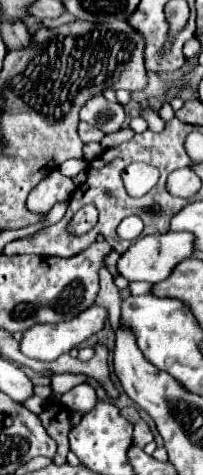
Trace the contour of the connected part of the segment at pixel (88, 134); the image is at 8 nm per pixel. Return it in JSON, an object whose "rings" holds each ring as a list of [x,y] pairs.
{"rings":[[[79,121],[79,125],[77,125],[77,133],[79,133],[81,141],[101,141],[105,135],[101,129],[95,129],[93,125],[87,125],[83,121]]]}

